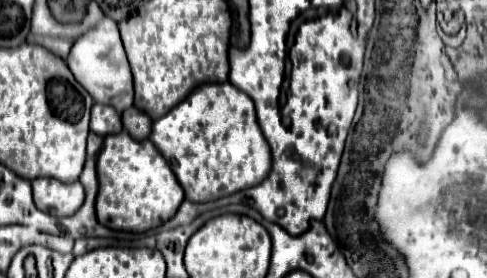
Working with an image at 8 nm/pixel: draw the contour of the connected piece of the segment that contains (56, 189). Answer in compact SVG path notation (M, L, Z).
M39 178L33 180L33 198L35 198L35 206L41 212L47 212L57 218L65 218L65 216L73 216L81 208L85 190L81 182L63 184L59 180Z

